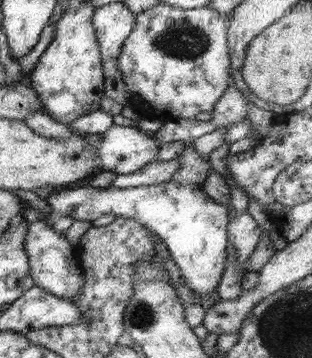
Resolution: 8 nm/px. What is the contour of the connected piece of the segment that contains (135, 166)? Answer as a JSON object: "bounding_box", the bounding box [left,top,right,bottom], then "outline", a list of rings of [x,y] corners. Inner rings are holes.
{"bounding_box":[99,124,158,174],"outline":[[[114,124],[99,143],[102,170],[113,174],[133,174],[158,159],[155,139],[136,127]]]}

